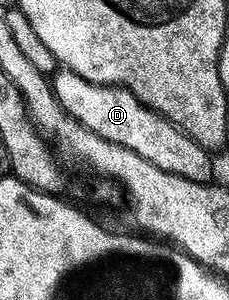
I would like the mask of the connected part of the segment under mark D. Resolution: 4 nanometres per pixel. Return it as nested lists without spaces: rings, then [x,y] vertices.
[[[66,69],[55,71],[50,86],[55,99],[67,115],[85,129],[104,138],[107,144],[121,145],[145,157],[145,161],[157,165],[157,169],[165,169],[189,181],[206,183],[212,178],[210,159],[212,156],[209,151],[171,124],[164,115],[159,115],[146,107],[131,91],[123,87],[107,87],[103,83],[94,83]]]

